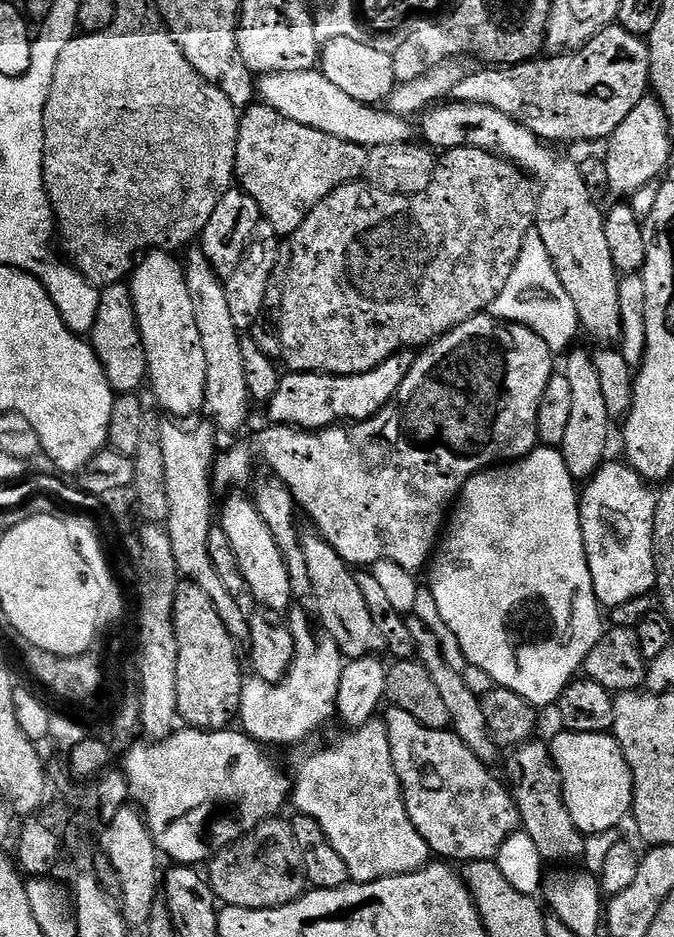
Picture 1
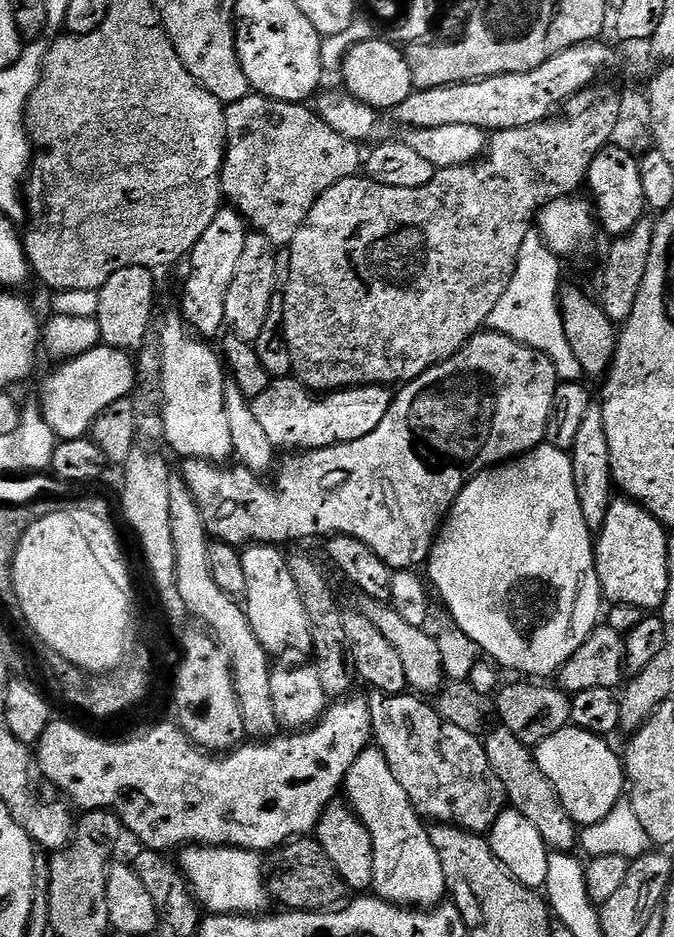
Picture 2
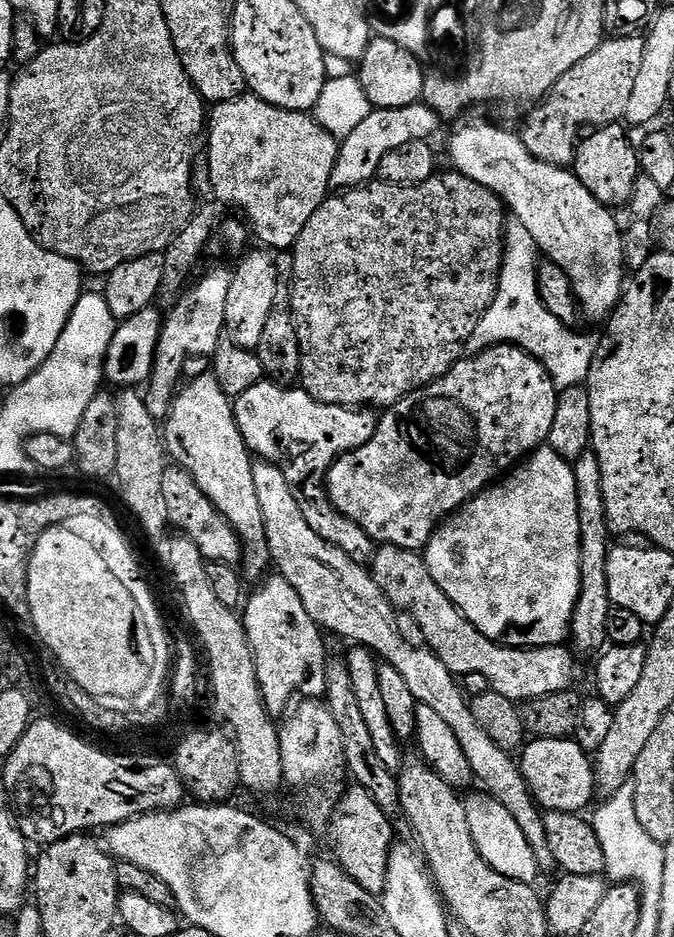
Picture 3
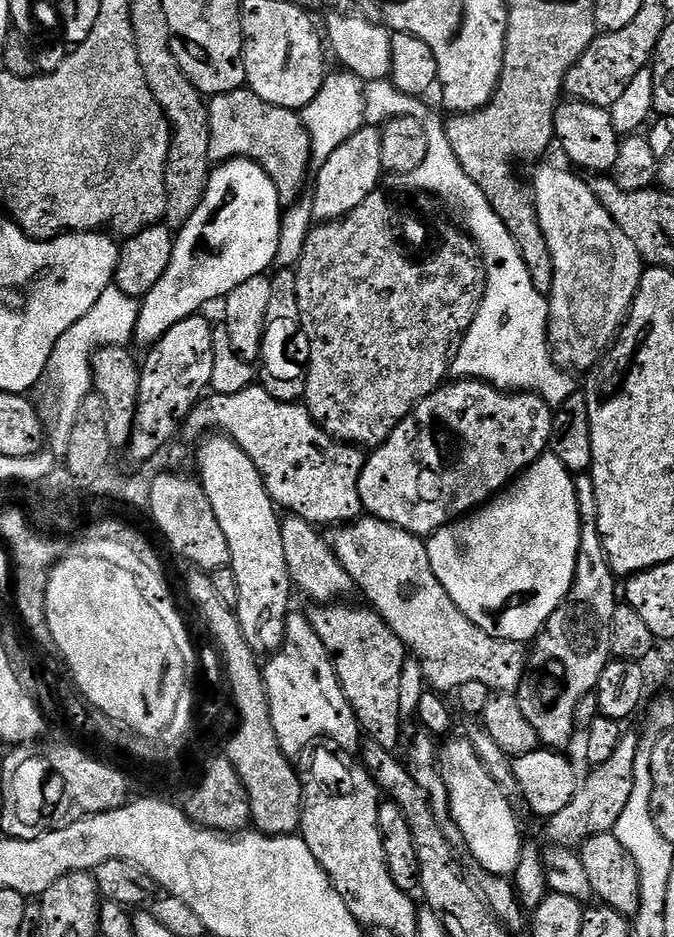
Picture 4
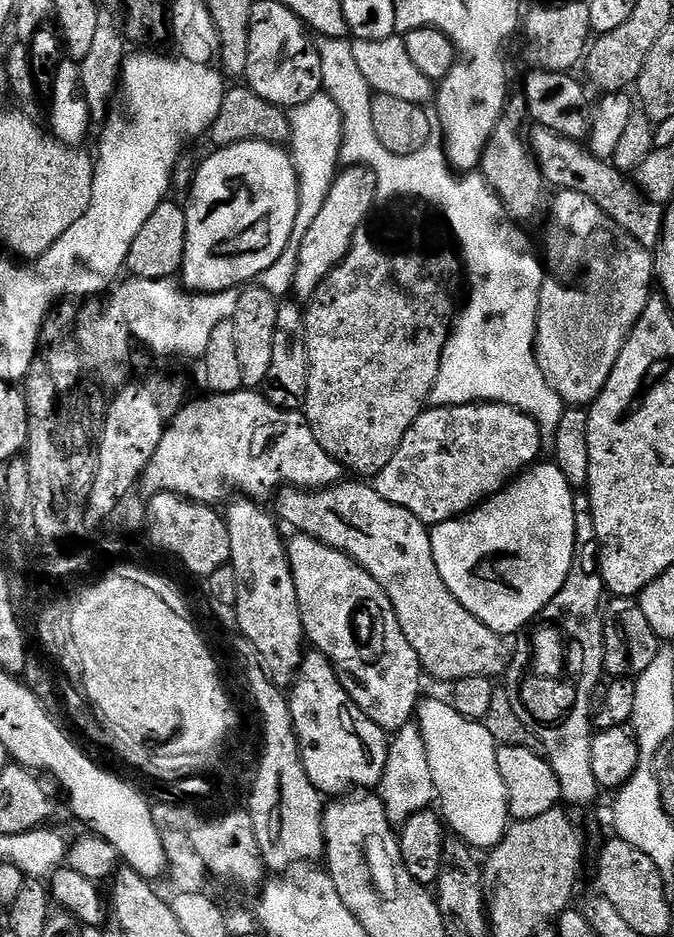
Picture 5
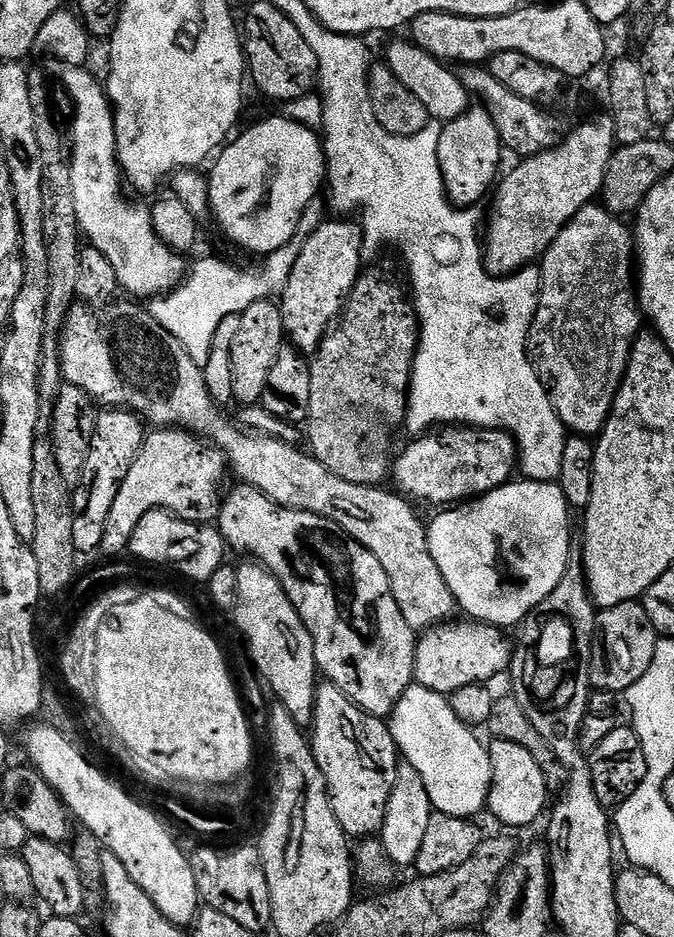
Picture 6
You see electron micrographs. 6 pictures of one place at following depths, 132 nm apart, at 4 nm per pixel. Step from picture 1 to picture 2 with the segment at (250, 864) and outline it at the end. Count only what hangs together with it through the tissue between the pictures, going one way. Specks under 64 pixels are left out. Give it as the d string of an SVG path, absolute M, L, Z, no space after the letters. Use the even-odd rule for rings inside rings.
M315 838L290 840L275 856L276 861L270 864L266 876L266 887L275 903L277 900L284 904L280 906L294 912L323 912L345 899L344 880L336 873L330 858L326 858L322 846Z

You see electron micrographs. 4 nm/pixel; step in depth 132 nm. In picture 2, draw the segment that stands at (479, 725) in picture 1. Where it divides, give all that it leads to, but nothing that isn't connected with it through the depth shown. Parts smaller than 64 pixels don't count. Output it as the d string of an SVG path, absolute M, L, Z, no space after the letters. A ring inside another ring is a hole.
M496 726L488 737L483 737L482 743L490 762L490 770L494 770L494 774L498 774L498 782L502 782L507 803L515 812L522 814L526 822L534 825L534 830L542 834L551 851L572 852L578 844L578 825L556 799L556 792L550 786L546 774L542 774L536 764L533 749L518 742L518 738L514 738L514 734L510 734L503 726Z

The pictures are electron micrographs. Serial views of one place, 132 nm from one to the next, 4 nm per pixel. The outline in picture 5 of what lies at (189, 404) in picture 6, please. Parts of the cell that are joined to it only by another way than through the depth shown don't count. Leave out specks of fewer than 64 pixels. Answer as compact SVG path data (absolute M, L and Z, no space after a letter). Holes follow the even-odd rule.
M341 482L331 488L319 490L287 487L275 497L275 515L281 521L284 519L290 527L296 528L292 530L297 533L312 536L339 552L345 552L380 583L394 606L398 626L402 626L402 634L406 634L410 646L414 646L414 654L418 654L420 667L427 675L429 672L434 679L448 680L447 682L471 676L503 677L509 671L508 652L504 649L505 637L487 628L478 618L474 618L474 614L470 614L470 610L466 610L466 606L462 606L462 602L458 602L454 594L450 594L434 562L429 525L423 524L417 516L410 514L410 510L402 510L402 506L386 502L386 498L382 498L382 494L378 494L371 483L356 483L360 484Z

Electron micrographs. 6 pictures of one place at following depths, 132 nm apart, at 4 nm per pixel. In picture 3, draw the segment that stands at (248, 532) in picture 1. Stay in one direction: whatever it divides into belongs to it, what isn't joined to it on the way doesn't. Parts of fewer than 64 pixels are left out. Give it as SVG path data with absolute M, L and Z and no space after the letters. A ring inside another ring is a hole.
M278 574L269 575L257 588L260 589L253 596L251 593L247 597L242 619L254 654L264 705L272 717L280 718L293 707L297 697L320 698L327 693L326 636L314 618L306 614L306 606L302 606L298 590L294 590L286 578Z

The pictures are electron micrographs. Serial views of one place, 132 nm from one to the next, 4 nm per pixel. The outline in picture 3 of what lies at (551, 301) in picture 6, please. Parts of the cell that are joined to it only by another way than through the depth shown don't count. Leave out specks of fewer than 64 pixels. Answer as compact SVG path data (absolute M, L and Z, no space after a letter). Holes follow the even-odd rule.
M472 124L469 128L454 133L452 141L448 144L448 156L452 159L451 167L455 171L478 182L481 188L493 192L503 201L514 219L522 222L526 230L530 230L530 238L534 238L537 249L552 263L566 270L566 278L570 278L570 286L574 286L574 294L576 301L580 303L583 319L607 321L616 311L626 287L624 251L613 209L598 202L598 198L594 198L594 194L590 194L590 190L582 186L575 171L534 158L534 154L526 150L523 139L517 133L515 136L496 124Z

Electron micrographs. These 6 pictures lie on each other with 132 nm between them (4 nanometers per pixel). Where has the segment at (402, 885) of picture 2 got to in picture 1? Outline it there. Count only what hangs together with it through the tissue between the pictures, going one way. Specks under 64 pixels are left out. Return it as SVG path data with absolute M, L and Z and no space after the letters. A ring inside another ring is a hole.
M383 719L371 720L344 735L348 736L301 762L290 788L295 811L318 822L357 884L418 871L429 863L430 853L406 814L404 791L394 770L394 758L390 758L390 738Z

